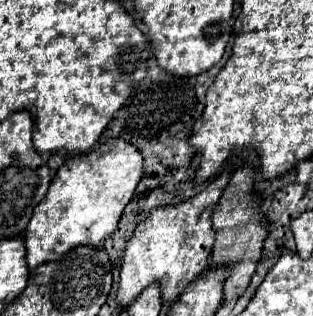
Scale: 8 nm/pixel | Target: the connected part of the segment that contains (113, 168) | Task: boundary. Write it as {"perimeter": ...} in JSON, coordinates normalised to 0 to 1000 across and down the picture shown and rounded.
{"perimeter":[[[367,443],[278,487],[227,494],[182,538],[150,620],[118,646],[118,665],[105,665],[105,690],[80,728],[93,861],[125,835],[176,829],[233,791],[233,778],[323,778],[335,753],[374,728],[393,658],[419,633],[450,557],[457,494],[399,443]]]}

